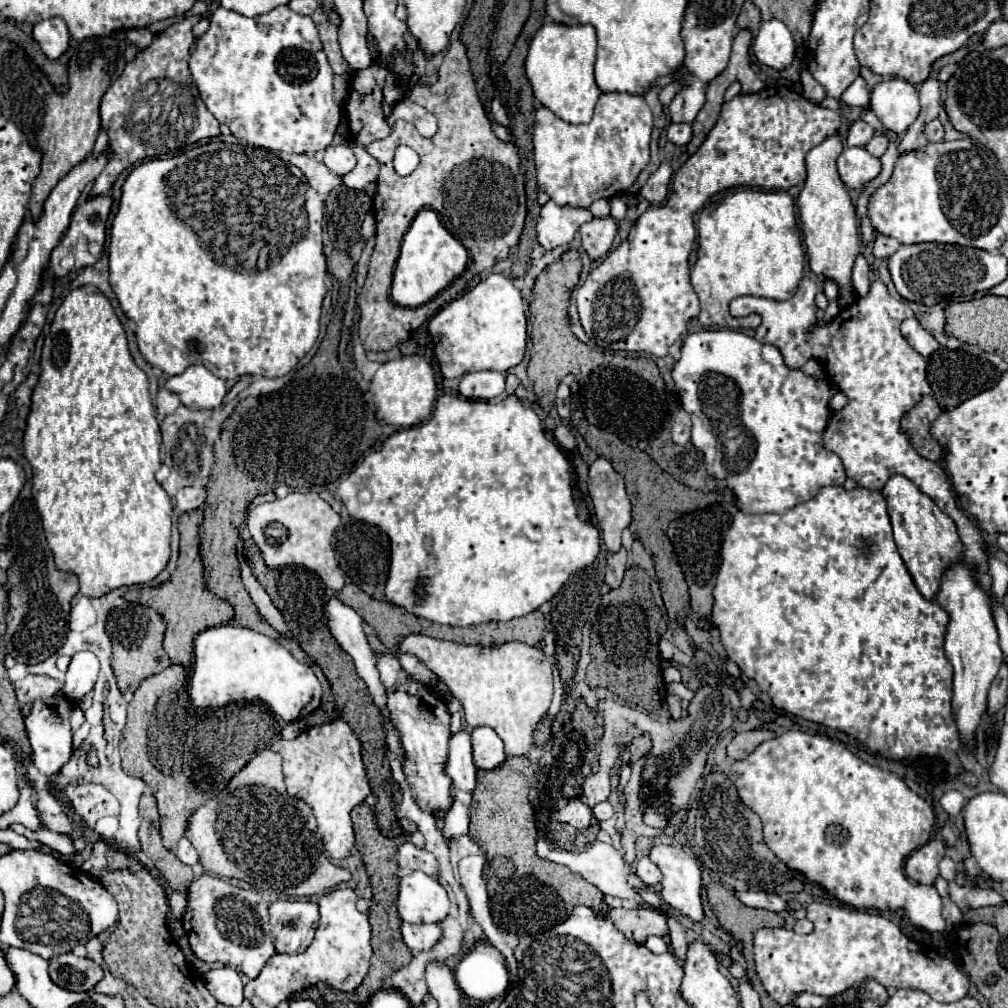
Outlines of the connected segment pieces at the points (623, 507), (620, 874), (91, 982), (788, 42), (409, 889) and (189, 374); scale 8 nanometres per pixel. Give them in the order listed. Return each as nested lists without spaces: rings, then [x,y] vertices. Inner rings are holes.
[[[596,458],[590,464],[590,472],[588,472],[588,492],[600,524],[602,540],[610,552],[616,552],[622,546],[620,534],[630,524],[630,498],[624,490],[624,478],[612,468],[612,464],[606,458]]]
[[[594,842],[582,852],[550,850],[546,856],[556,864],[568,866],[572,872],[580,874],[586,882],[594,884],[604,896],[628,898],[634,890],[628,886],[628,868],[622,854],[608,842]]]
[[[62,954],[56,960],[50,960],[50,978],[66,990],[88,992],[102,980],[102,976],[104,970],[90,958]]]
[[[768,20],[760,24],[754,40],[756,58],[776,70],[784,70],[794,60],[794,38],[784,22]]]
[[[412,872],[400,882],[398,912],[410,924],[440,924],[450,912],[450,900],[438,880]]]
[[[188,366],[182,374],[168,378],[166,388],[178,394],[180,402],[192,410],[218,408],[226,396],[226,384],[206,366]]]

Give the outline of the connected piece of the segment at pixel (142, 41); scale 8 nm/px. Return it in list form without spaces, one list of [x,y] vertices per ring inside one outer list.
[[[134,28],[134,30],[128,30],[128,40],[138,48],[138,50],[144,50],[146,46],[150,46],[152,42],[152,32],[148,28]]]

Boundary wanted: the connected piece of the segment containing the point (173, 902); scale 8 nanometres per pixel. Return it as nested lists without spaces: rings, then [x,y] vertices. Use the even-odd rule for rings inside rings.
[[[170,892],[168,904],[170,904],[170,910],[174,912],[174,916],[180,918],[186,912],[186,894],[184,892]]]

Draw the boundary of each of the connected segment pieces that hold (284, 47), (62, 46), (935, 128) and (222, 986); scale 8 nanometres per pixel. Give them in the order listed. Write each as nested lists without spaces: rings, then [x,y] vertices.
[[[278,6],[256,18],[246,18],[238,12],[218,8],[212,14],[208,32],[198,38],[190,56],[190,74],[206,108],[220,124],[226,124],[238,140],[272,152],[296,154],[318,152],[332,144],[340,124],[340,106],[332,96],[334,72],[324,54],[318,28],[310,16],[294,14],[288,6]]]
[[[48,18],[48,20],[34,24],[32,38],[38,42],[42,52],[50,60],[60,58],[64,54],[64,50],[68,48],[68,42],[70,42],[68,28],[66,28],[66,22],[62,18]]]
[[[936,118],[936,120],[928,122],[928,124],[926,124],[926,130],[924,130],[924,134],[926,134],[926,138],[928,138],[930,142],[940,142],[940,140],[944,138],[944,128],[942,128],[940,120]]]
[[[224,966],[224,968],[216,968],[204,974],[204,984],[210,990],[210,994],[228,1006],[238,1006],[244,996],[242,996],[242,976],[236,968]]]

